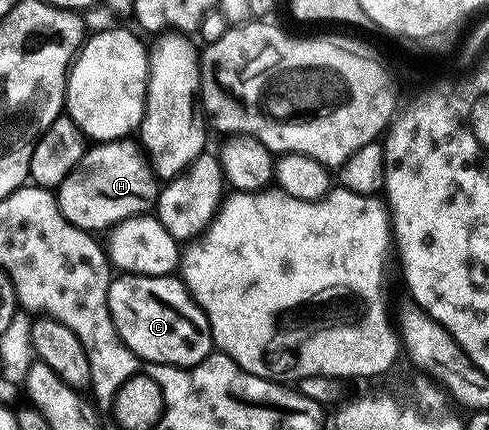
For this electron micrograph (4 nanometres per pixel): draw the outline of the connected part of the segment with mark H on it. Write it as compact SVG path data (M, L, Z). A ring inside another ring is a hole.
M127 137L95 142L74 171L56 188L56 194L58 208L67 221L85 231L99 233L122 219L153 212L159 190L160 180L145 150Z

